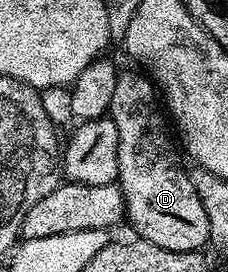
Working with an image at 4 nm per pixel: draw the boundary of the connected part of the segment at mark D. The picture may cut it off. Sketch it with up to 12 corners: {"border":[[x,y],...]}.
{"border":[[117,73],[118,185],[137,239],[203,251],[210,220],[157,87]]}

